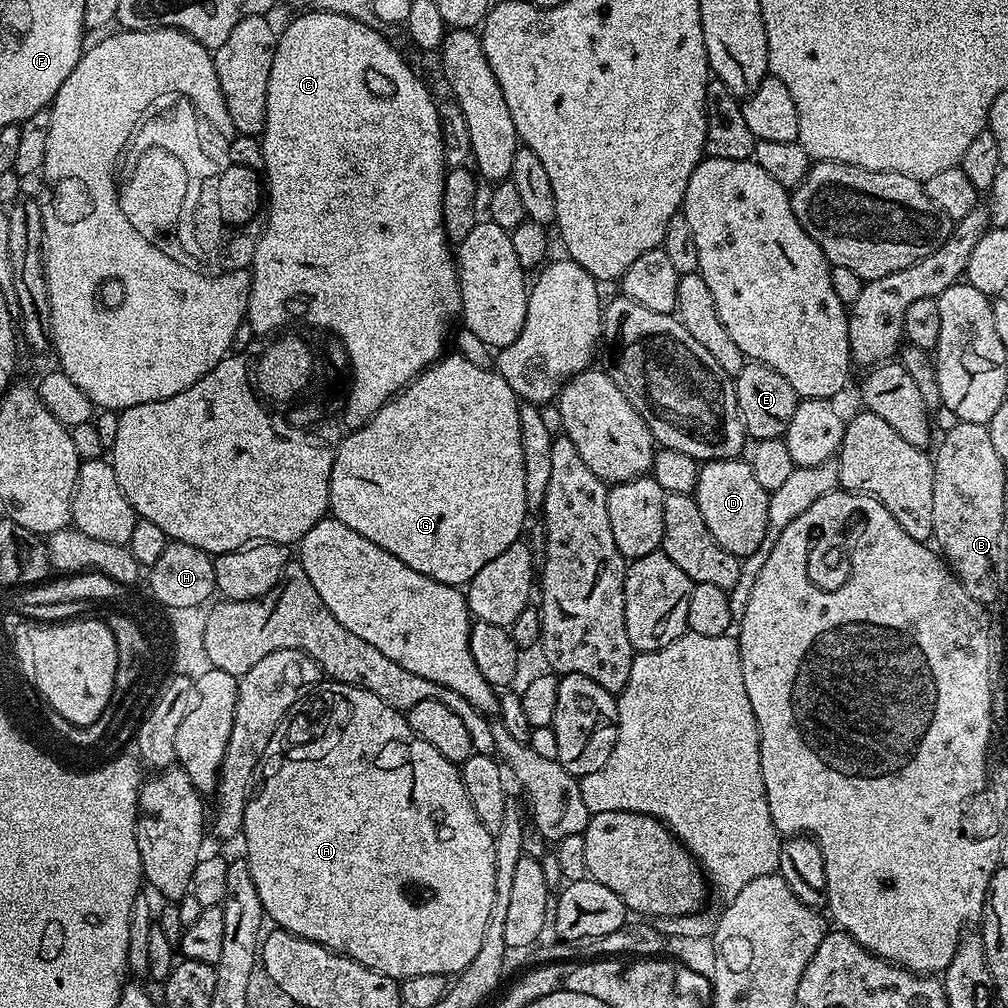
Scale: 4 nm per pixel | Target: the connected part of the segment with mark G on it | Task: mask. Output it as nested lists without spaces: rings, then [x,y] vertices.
[[[445,354],[435,360],[428,368],[424,368],[410,383],[392,399],[386,401],[382,410],[374,414],[360,428],[353,428],[336,445],[336,457],[330,474],[330,498],[328,507],[331,515],[342,521],[351,530],[357,531],[362,538],[368,538],[382,550],[398,558],[411,570],[428,575],[440,583],[455,586],[467,585],[468,581],[486,566],[493,558],[498,558],[502,550],[517,543],[521,539],[520,531],[524,528],[524,515],[530,512],[526,502],[526,474],[522,462],[522,430],[520,429],[520,405],[515,390],[492,368],[474,366],[474,362],[466,362],[459,354]]]

